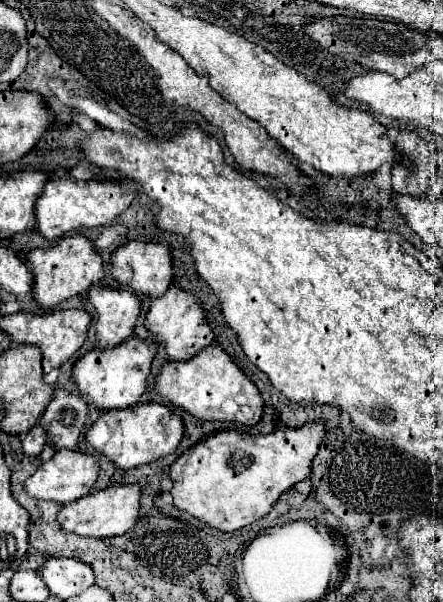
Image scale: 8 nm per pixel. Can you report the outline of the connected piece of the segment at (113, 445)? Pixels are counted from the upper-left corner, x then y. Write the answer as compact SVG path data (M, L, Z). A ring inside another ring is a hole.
M138 403L126 409L112 409L102 413L100 419L86 433L86 443L104 453L118 467L132 469L174 453L182 437L184 421L180 415L172 413L166 405L160 403Z

